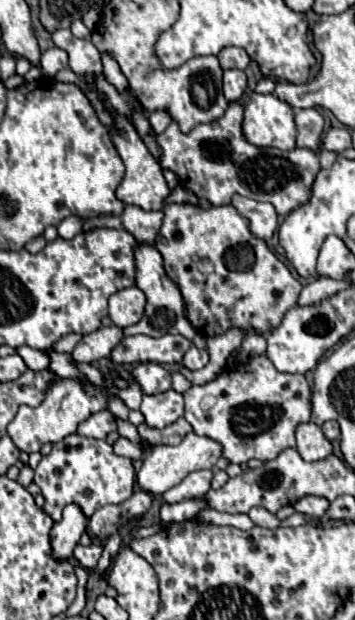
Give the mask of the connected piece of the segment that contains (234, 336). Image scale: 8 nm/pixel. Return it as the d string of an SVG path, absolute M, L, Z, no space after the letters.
M236 328L228 330L226 334L208 336L206 338L206 347L210 357L208 364L202 370L193 372L184 368L182 363L180 363L180 371L192 384L204 384L204 382L214 380L226 369L227 358L238 348L238 344L242 342L242 338L244 338L244 334L240 330L236 330Z

